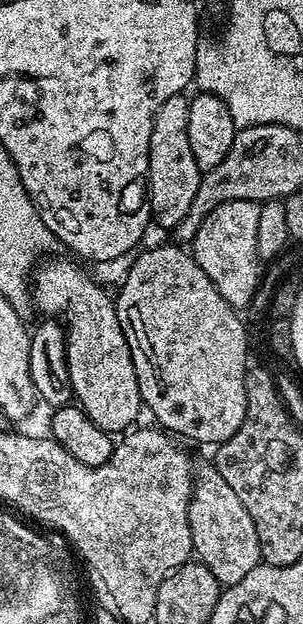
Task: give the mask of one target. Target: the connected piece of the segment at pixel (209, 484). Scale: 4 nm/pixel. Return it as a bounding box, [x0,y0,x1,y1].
[187,470,260,585]

